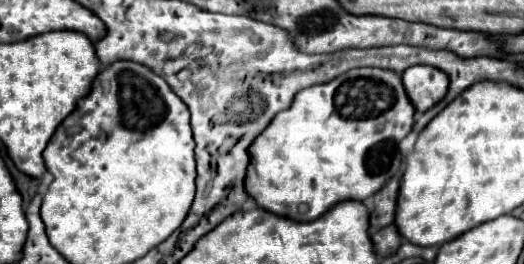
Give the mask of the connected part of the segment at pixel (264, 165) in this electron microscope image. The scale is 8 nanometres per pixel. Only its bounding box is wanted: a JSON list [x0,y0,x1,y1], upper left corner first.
[247,67,415,221]

